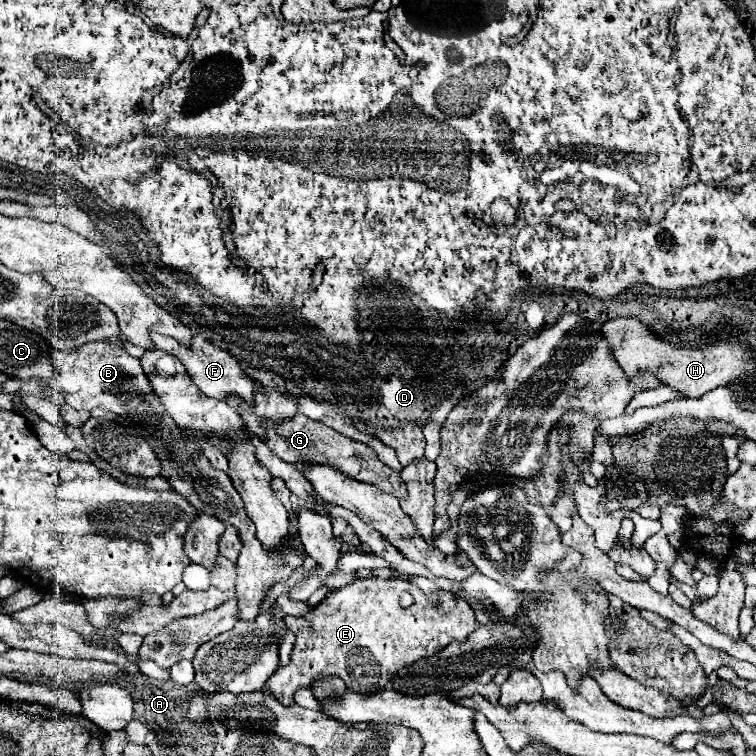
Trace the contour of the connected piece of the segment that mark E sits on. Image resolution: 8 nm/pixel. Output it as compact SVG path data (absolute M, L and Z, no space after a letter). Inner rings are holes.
M380 577L356 579L354 583L328 593L326 599L320 605L316 605L312 613L306 615L306 619L314 625L314 631L300 631L296 635L296 645L290 657L290 663L280 667L268 679L264 691L274 693L276 699L288 707L288 705L294 705L294 693L298 689L312 687L332 675L342 677L346 687L350 687L356 693L376 693L378 689L384 689L392 679L396 679L396 673L402 667L408 667L418 659L434 655L436 651L442 651L448 643L468 641L468 635L478 627L476 615L464 599L442 589L436 591L436 595L438 595L438 605L434 607L428 595L424 595L418 585L404 579L380 579ZM402 593L412 595L414 603L410 607L400 605Z

